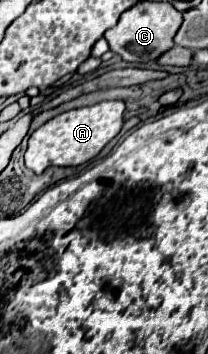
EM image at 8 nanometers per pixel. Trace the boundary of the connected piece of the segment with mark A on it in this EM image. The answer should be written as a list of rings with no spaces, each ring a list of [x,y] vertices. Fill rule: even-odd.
[[[113,100],[69,110],[51,118],[47,124],[37,128],[29,136],[25,166],[35,174],[41,174],[47,166],[79,166],[93,160],[105,148],[105,144],[121,132],[123,112],[125,112],[125,102]]]

